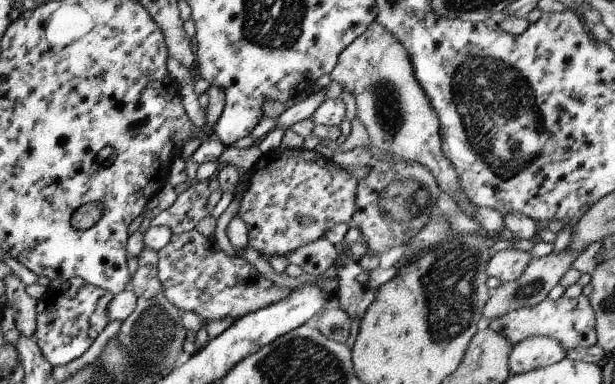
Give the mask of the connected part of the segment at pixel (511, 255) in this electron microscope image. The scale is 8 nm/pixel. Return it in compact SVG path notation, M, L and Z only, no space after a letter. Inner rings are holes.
M512 247L494 253L485 266L488 277L494 276L502 283L516 280L527 267L532 256L528 251L520 251Z

